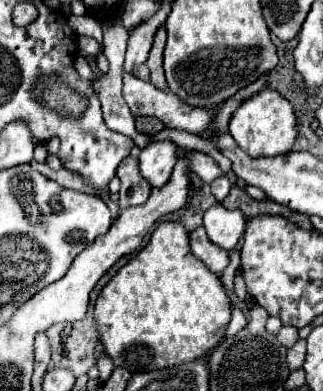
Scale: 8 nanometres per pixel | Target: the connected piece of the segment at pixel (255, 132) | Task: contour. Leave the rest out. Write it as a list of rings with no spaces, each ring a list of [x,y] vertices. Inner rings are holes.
[[[266,88],[238,106],[238,110],[230,116],[228,130],[232,138],[238,142],[238,146],[250,156],[278,156],[288,152],[296,142],[296,120],[298,118],[292,102],[288,102],[280,92]]]

